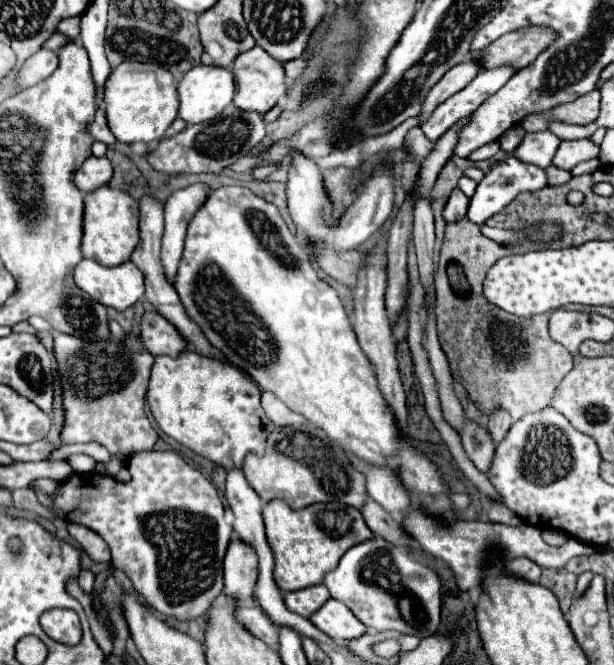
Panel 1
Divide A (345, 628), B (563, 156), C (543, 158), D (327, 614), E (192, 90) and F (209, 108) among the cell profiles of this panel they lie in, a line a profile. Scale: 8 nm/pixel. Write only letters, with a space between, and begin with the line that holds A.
A D
B
C
E F

